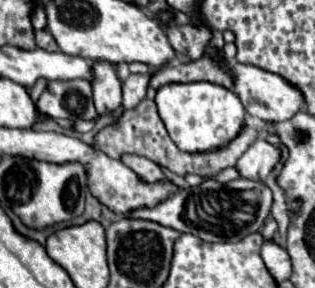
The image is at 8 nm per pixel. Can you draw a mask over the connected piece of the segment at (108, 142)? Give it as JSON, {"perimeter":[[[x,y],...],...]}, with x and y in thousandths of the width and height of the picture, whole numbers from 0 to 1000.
{"perimeter":[[[457,347],[444,354],[432,375],[419,382],[394,382],[362,431],[324,444],[305,472],[298,472],[298,514],[311,528],[343,535],[349,549],[387,549],[394,535],[432,535],[432,542],[457,542],[483,563],[495,563],[514,583],[533,583],[540,597],[565,604],[565,611],[597,611],[597,604],[622,604],[641,618],[679,618],[692,597],[705,597],[724,576],[749,576],[756,549],[787,521],[787,507],[819,479],[819,458],[800,438],[775,438],[762,451],[762,465],[749,479],[737,479],[717,507],[667,521],[667,528],[578,528],[565,521],[565,507],[540,486],[502,389],[495,389],[495,361],[489,347]]]}

